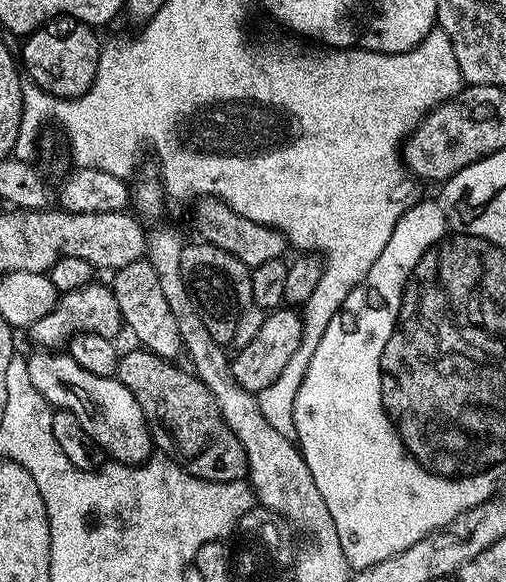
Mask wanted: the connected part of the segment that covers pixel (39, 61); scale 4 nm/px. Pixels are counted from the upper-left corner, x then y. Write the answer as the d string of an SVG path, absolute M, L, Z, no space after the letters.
M56 18L46 26L31 33L22 41L23 44L23 60L21 56L21 64L31 75L30 83L34 87L43 89L54 98L78 98L84 96L90 90L95 81L95 75L99 69L99 54L101 51L101 43L95 37L96 29L90 24L85 24L81 20L73 20L70 18Z

